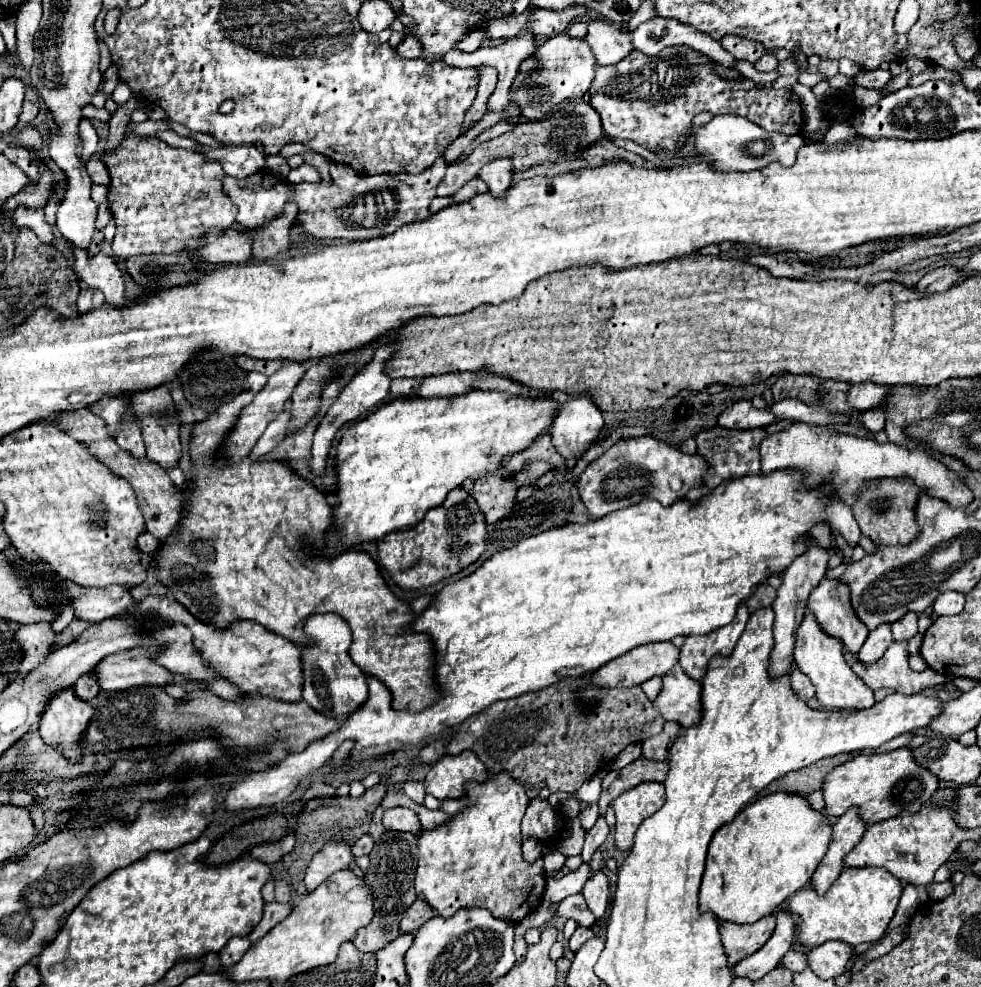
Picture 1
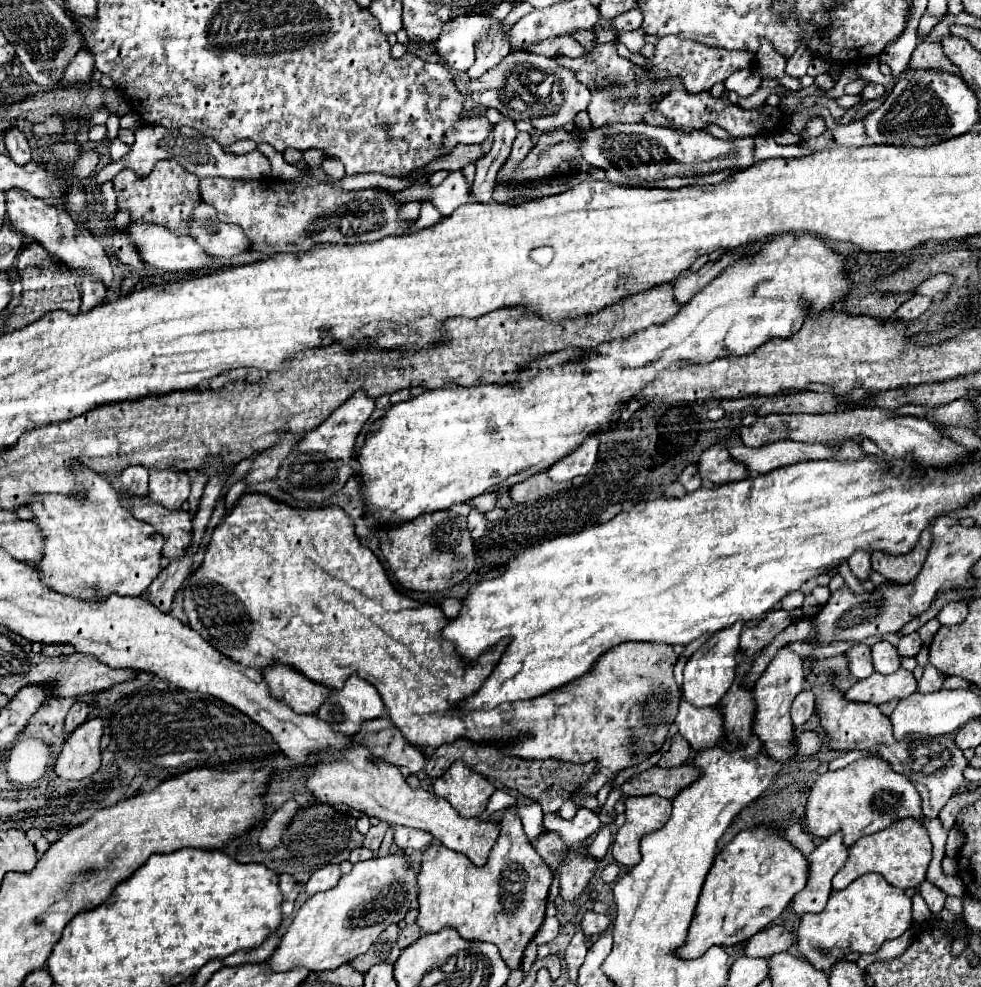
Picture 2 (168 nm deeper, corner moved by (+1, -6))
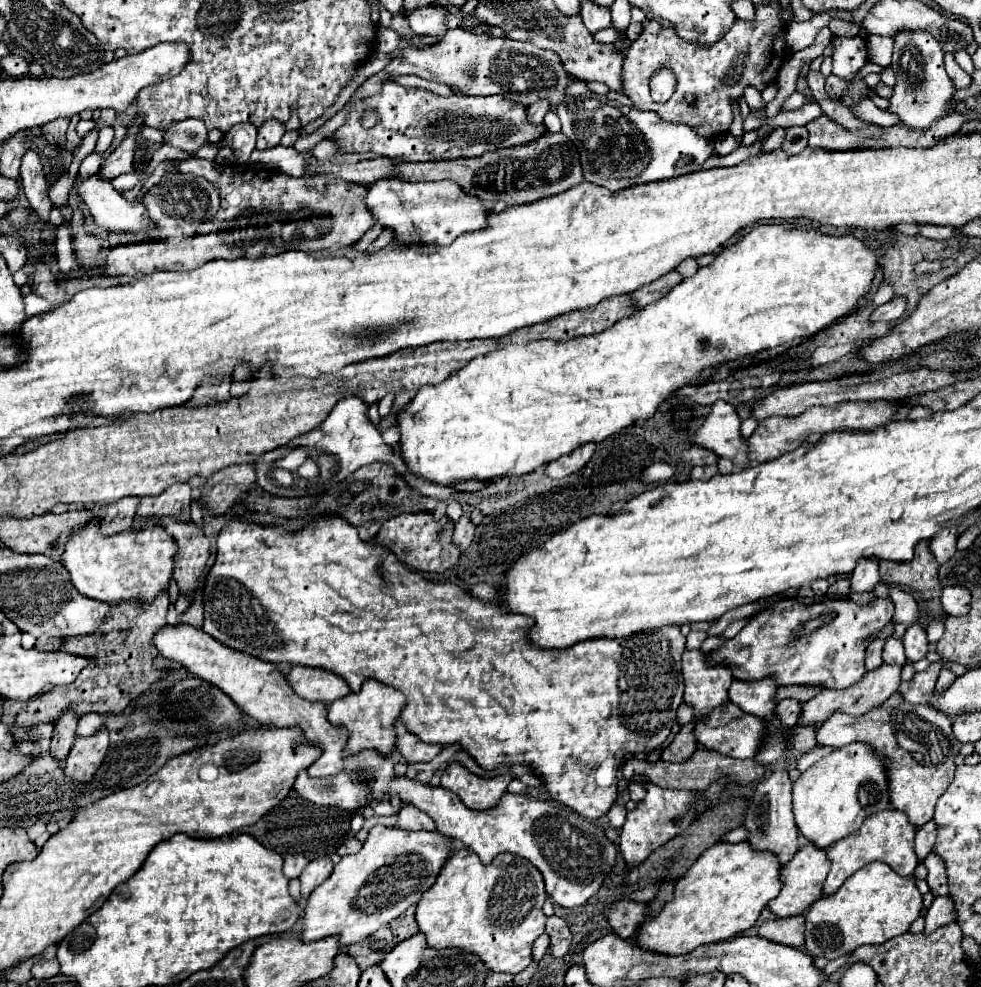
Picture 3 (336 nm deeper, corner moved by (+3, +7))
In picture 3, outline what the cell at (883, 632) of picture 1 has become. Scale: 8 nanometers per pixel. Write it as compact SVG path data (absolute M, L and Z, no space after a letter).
M889 637L887 643L885 643L885 649L883 649L883 663L887 665L905 665L907 657L905 657L905 649L903 649L903 643Z

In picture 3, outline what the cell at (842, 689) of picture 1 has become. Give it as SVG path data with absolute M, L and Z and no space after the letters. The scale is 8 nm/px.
M899 703L897 707L877 707L861 717L835 713L817 729L819 745L843 747L849 743L865 743L885 759L889 801L895 809L907 813L911 825L921 827L933 819L935 803L955 777L955 757L961 743L951 733L951 719L931 705Z

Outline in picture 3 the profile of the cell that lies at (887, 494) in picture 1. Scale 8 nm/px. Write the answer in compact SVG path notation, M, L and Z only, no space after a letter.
M925 541L925 545L917 545L915 559L905 565L897 565L893 561L879 561L879 571L881 571L883 583L887 583L887 585L895 583L895 585L909 587L915 593L921 593L925 603L933 603L933 607L925 607L927 621L931 621L931 619L945 621L945 617L947 617L941 607L941 601L939 601L943 587L939 585L937 569L939 569L939 563L931 555L927 541Z

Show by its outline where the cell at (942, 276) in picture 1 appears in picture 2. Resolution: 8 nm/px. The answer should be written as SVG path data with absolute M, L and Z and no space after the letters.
M915 294L915 296L909 298L905 304L899 306L899 310L893 314L893 318L913 320L913 318L919 318L919 316L929 308L929 306L931 306L931 298L929 298L929 296Z

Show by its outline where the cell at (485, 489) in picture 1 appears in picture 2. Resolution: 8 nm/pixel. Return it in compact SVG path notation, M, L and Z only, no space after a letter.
M471 508L471 512L469 512L467 520L469 520L471 536L473 536L475 540L477 540L477 538L481 538L481 536L483 536L483 532L487 530L487 526L489 526L489 520L485 518L485 514L483 514L483 512L479 512L477 508Z

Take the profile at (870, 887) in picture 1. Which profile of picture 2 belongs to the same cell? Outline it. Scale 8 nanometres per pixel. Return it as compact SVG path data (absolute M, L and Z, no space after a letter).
M867 874L853 880L847 888L835 890L829 896L825 910L819 914L803 914L795 934L799 954L817 970L827 970L831 962L849 952L877 952L885 940L899 938L911 924L911 898L903 890L891 886L881 874Z

